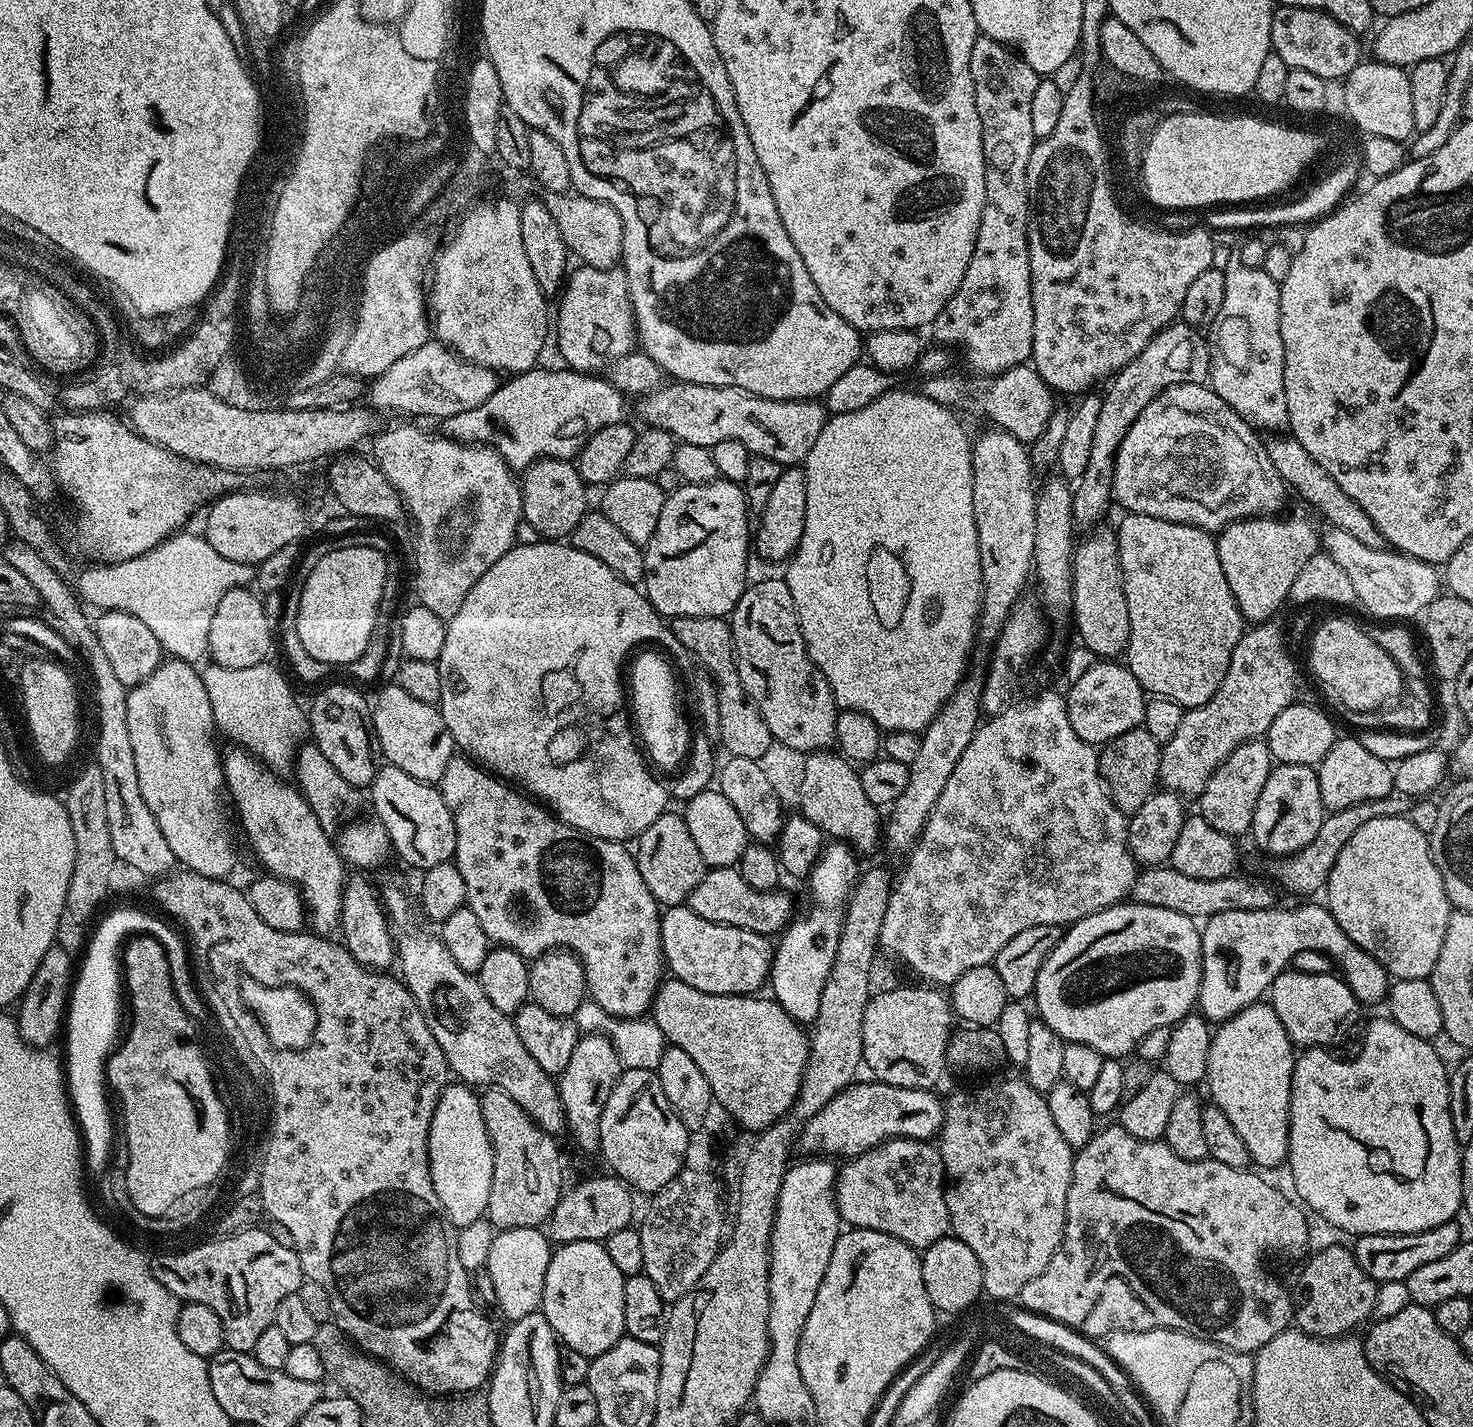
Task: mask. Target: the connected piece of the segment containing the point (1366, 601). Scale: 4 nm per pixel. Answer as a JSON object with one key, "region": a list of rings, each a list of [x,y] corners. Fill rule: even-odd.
{"region":[[[1328,526],[1322,532],[1322,548],[1350,577],[1354,585],[1356,604],[1369,612],[1369,617],[1380,622],[1404,622],[1407,616],[1419,617],[1430,602],[1442,592],[1442,576],[1437,565],[1415,560],[1403,552],[1387,547],[1362,546],[1358,538],[1346,534],[1346,530]]]}

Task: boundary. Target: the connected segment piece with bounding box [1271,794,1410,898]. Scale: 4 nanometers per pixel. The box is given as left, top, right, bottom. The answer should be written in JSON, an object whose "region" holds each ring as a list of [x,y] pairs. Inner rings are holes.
{"region":[[[1393,794],[1386,798],[1374,798],[1370,802],[1354,802],[1354,806],[1346,806],[1346,810],[1328,812],[1325,815],[1322,826],[1318,826],[1318,834],[1314,834],[1314,842],[1302,846],[1300,852],[1292,856],[1285,856],[1277,859],[1272,868],[1271,879],[1275,881],[1281,889],[1300,896],[1296,898],[1312,898],[1316,891],[1323,889],[1330,878],[1330,870],[1334,870],[1334,862],[1338,854],[1342,854],[1342,846],[1350,842],[1353,834],[1366,822],[1371,822],[1374,818],[1386,818],[1387,816],[1402,816],[1407,813],[1410,807],[1409,801],[1399,794]]]}

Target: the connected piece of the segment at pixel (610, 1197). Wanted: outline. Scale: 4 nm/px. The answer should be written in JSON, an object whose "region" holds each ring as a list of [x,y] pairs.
{"region":[[[592,1176],[581,1184],[561,1195],[558,1206],[554,1206],[551,1216],[546,1221],[546,1232],[557,1245],[570,1242],[586,1242],[587,1240],[605,1241],[610,1234],[618,1234],[618,1230],[629,1227],[632,1221],[632,1196],[634,1192],[619,1176]]]}

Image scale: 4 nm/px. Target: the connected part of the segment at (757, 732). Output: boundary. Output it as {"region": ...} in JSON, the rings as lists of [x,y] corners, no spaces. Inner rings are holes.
{"region":[[[677,616],[670,624],[672,633],[682,642],[685,653],[697,656],[700,664],[711,673],[716,680],[718,692],[718,713],[721,719],[721,738],[728,756],[750,758],[757,761],[770,749],[773,742],[770,726],[762,718],[762,714],[752,703],[746,690],[740,684],[740,675],[736,669],[736,653],[732,646],[732,626],[725,617],[690,618]]]}

